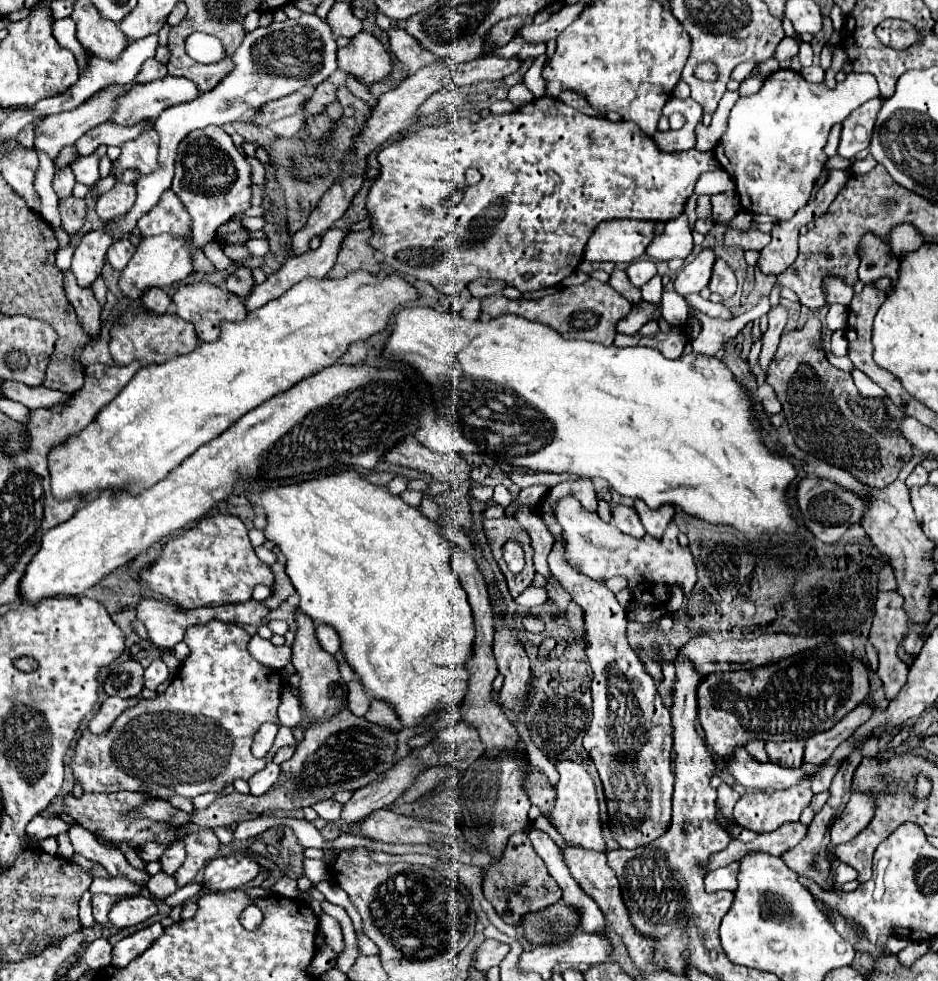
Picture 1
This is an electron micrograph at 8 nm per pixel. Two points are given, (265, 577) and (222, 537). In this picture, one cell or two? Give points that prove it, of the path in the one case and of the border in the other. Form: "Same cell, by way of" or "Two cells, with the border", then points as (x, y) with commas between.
Same cell, by way of (251, 558)

